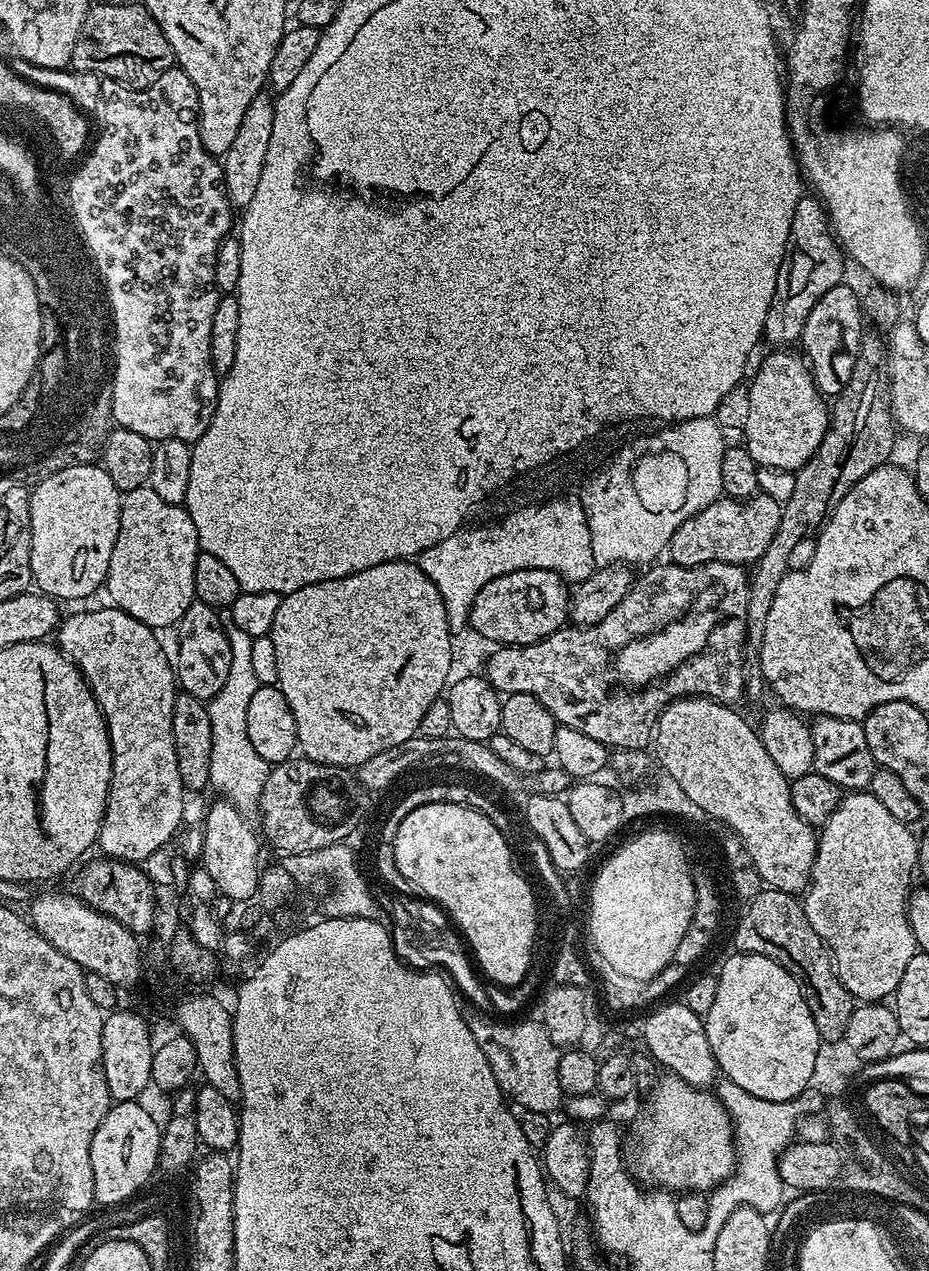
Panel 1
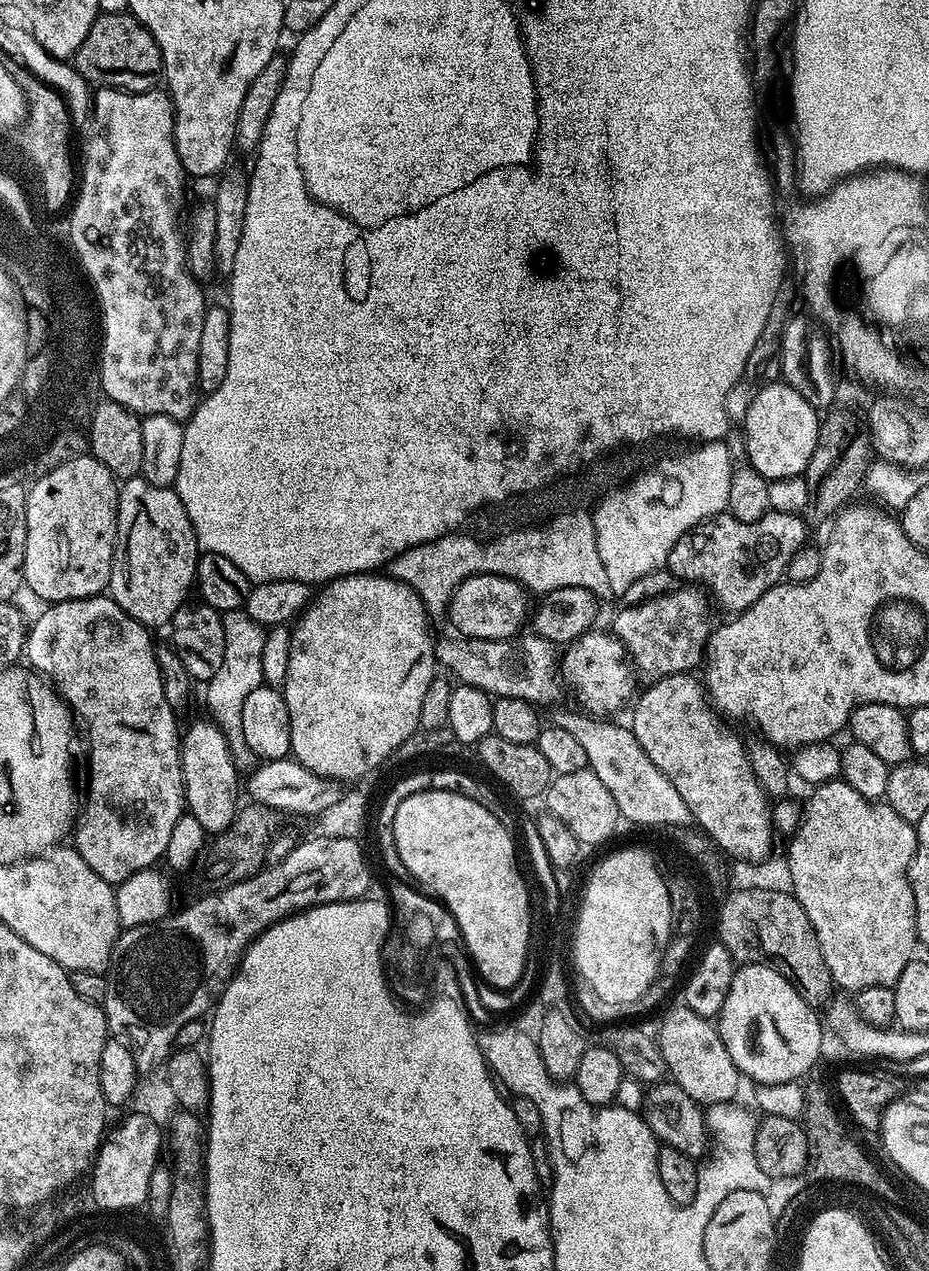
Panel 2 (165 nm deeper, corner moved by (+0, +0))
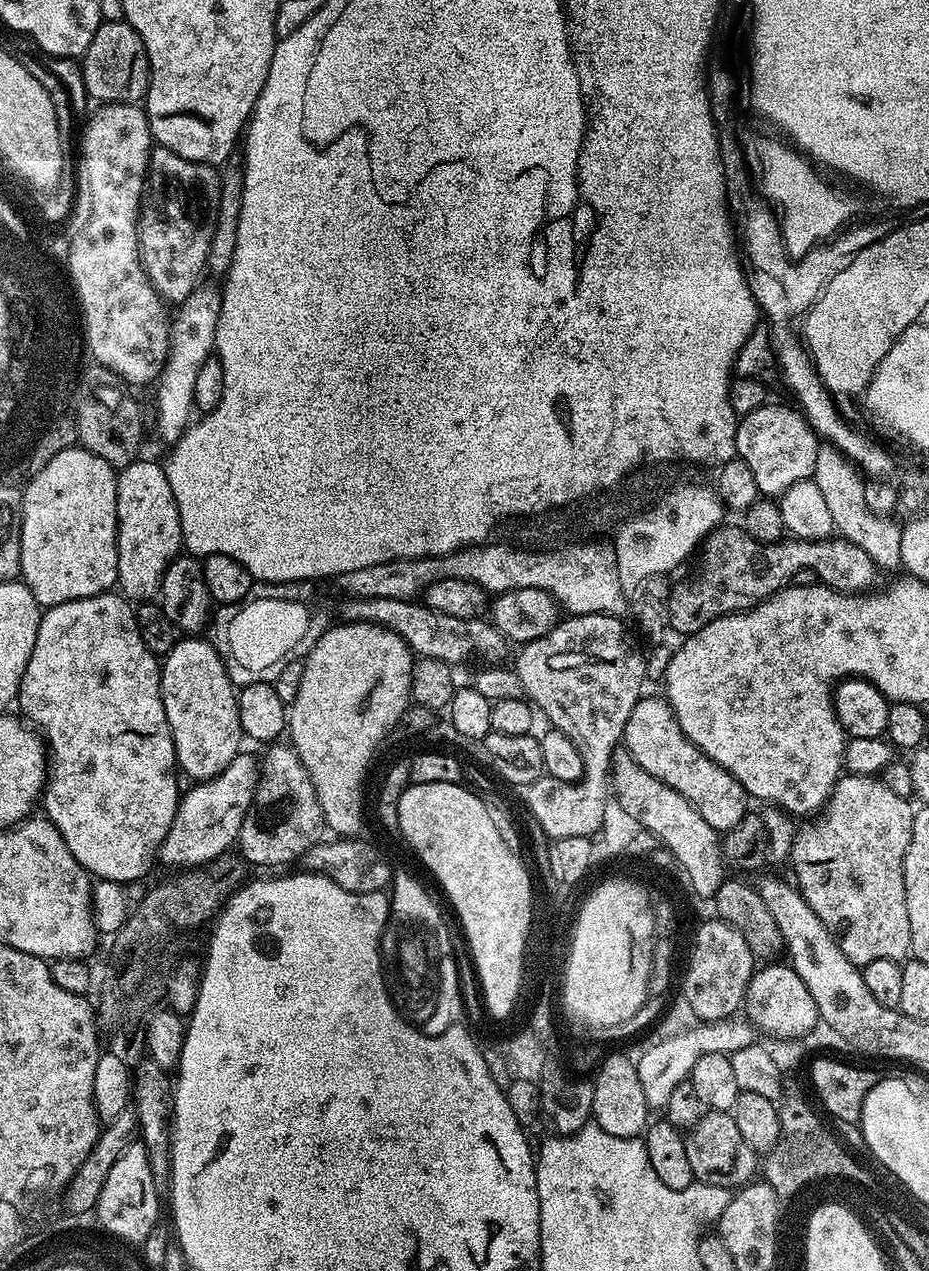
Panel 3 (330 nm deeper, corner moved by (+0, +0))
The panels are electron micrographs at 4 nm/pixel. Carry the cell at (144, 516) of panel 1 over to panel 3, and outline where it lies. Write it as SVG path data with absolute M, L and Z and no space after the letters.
M138 458L119 469L116 478L116 549L118 550L118 588L129 601L148 602L159 593L160 583L172 561L181 555L184 535L178 506L163 467L152 460Z

